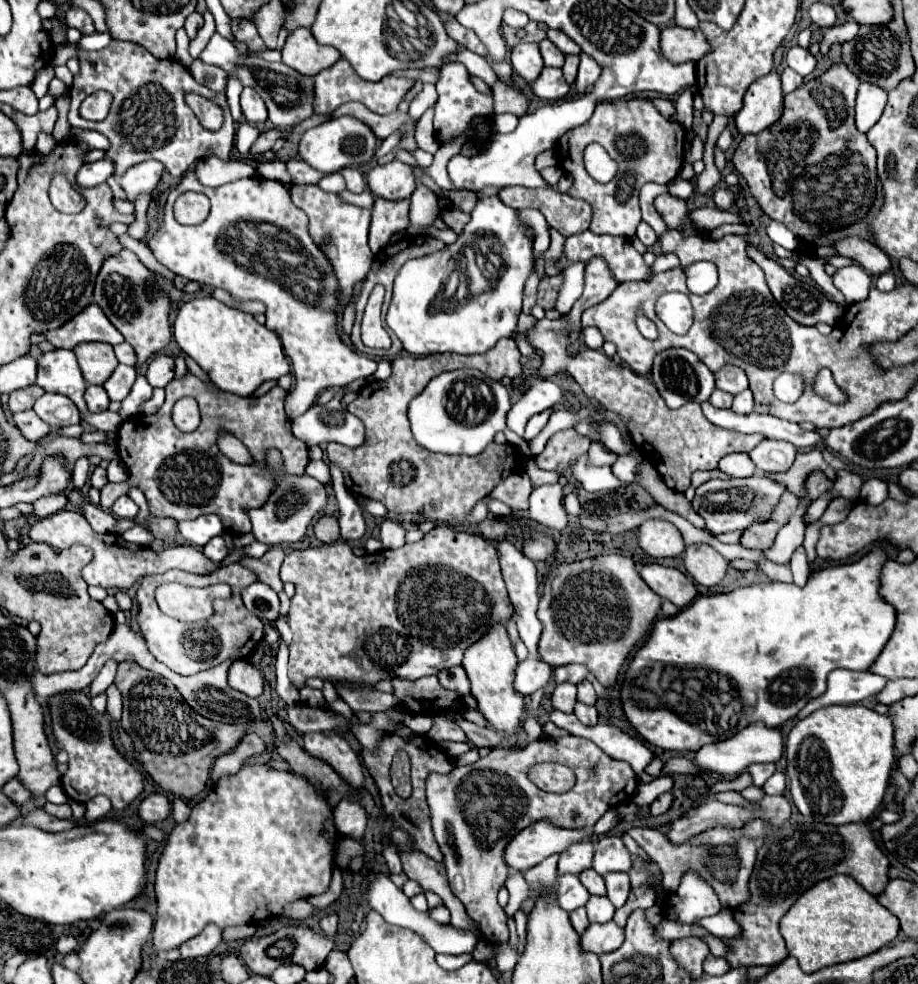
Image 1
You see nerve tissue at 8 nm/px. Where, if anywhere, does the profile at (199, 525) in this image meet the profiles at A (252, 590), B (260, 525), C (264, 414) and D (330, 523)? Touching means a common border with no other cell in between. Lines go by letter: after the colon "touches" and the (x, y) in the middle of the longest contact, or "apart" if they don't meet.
A: apart
B: apart
C: touches (207, 514)
D: apart

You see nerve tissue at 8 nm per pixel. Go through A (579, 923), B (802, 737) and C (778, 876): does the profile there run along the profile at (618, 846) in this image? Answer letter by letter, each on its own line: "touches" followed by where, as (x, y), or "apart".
A: apart
B: apart
C: apart

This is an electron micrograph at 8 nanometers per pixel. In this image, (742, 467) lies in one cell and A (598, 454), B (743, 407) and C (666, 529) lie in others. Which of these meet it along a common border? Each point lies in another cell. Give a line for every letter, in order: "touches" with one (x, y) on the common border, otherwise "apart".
A: apart
B: apart
C: apart

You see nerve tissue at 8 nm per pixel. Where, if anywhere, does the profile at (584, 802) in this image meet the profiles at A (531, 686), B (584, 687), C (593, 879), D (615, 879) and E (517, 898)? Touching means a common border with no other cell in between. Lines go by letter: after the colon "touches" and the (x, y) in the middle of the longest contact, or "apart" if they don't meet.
A: apart
B: apart
C: apart
D: apart
E: touches (506, 877)

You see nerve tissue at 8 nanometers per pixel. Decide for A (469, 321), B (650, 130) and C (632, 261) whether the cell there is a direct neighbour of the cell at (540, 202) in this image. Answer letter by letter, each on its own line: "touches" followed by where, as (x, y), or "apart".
A: touches (504, 202)
B: touches (587, 203)
C: touches (577, 234)

